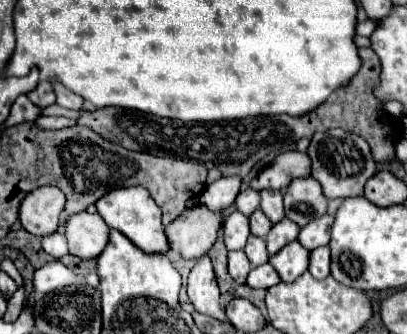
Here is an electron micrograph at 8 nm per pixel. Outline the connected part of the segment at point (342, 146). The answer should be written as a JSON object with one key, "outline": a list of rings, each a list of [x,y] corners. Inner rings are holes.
{"outline":[[[328,129],[324,133],[314,133],[308,155],[312,159],[312,177],[322,185],[322,191],[328,199],[362,195],[366,181],[376,173],[376,161],[370,153],[368,143],[360,135],[344,129]]]}

